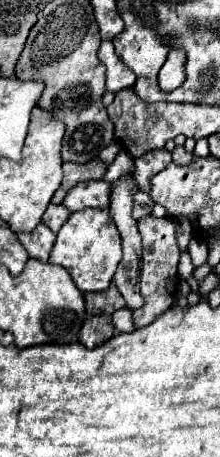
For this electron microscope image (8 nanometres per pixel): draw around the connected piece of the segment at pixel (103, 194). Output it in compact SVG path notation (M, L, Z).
M92 180L92 182L80 182L76 184L64 198L62 206L66 206L70 212L78 212L84 208L106 208L110 204L110 182L104 180Z

